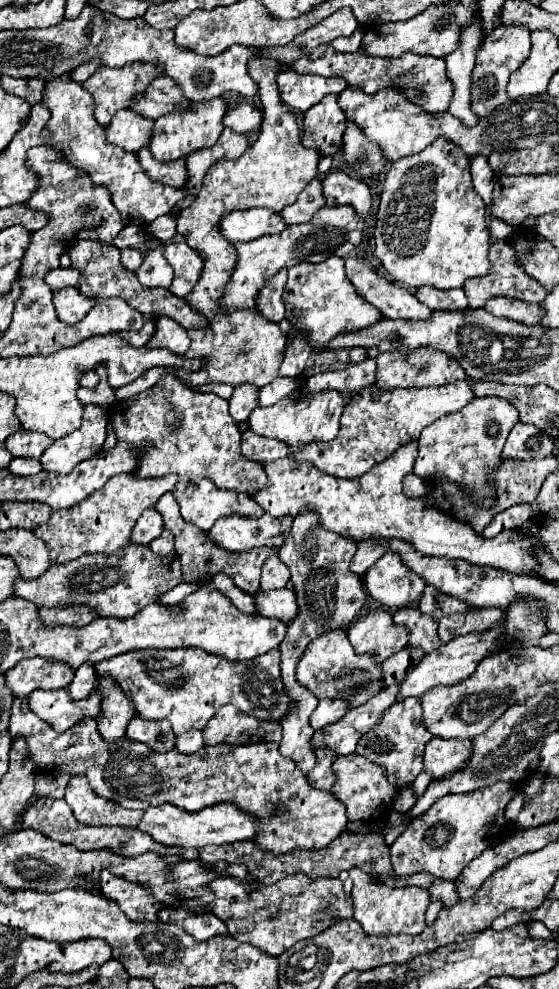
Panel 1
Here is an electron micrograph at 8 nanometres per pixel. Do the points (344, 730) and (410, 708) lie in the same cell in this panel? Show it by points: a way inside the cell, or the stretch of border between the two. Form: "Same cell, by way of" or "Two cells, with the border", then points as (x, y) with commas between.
Two cells, with the border (355, 753), (362, 736), (366, 732), (372, 731), (372, 728), (375, 728), (376, 724), (382, 721), (383, 715), (399, 701)

